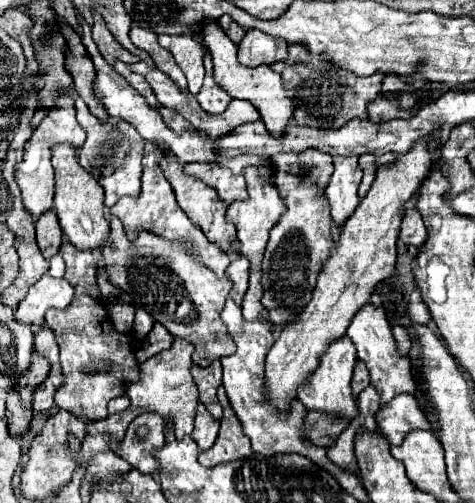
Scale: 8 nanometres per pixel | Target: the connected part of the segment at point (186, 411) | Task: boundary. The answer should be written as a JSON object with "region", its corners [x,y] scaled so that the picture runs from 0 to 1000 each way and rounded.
{"region":[[[364,672],[364,684],[356,696],[343,696],[326,708],[318,708],[309,720],[297,724],[297,751],[293,759],[267,767],[267,787],[276,795],[276,815],[301,811],[309,819],[331,819],[343,827],[347,847],[364,851],[364,863],[373,875],[406,859],[406,831],[415,811],[419,781],[402,748],[402,700],[411,690],[385,672]]]}

